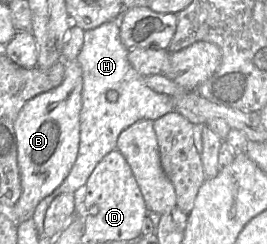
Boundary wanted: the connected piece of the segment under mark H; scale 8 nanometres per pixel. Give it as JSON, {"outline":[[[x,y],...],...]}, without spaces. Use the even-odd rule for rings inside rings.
{"outline":[[[119,20],[105,22],[84,32],[84,42],[77,57],[83,76],[79,151],[68,176],[53,191],[54,199],[64,193],[74,194],[85,186],[97,164],[116,149],[118,136],[123,130],[139,120],[155,121],[174,111],[173,98],[155,92],[146,85],[145,77],[129,63],[128,52],[121,41]],[[109,90],[119,93],[117,101],[110,102],[107,99]]]}

